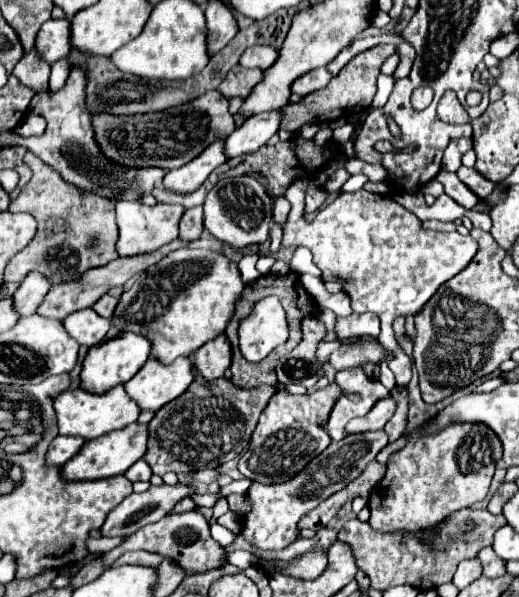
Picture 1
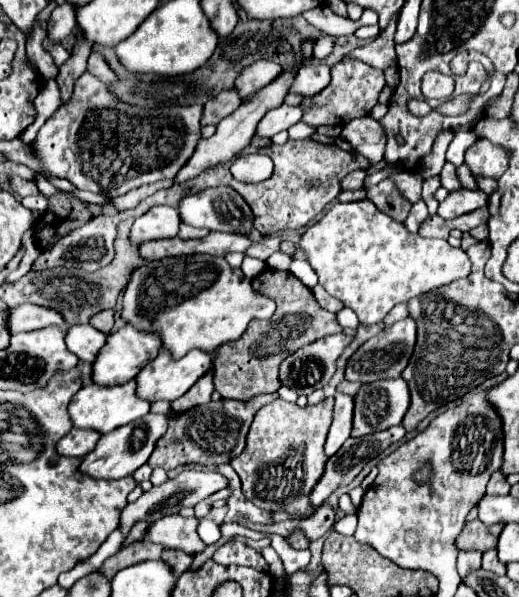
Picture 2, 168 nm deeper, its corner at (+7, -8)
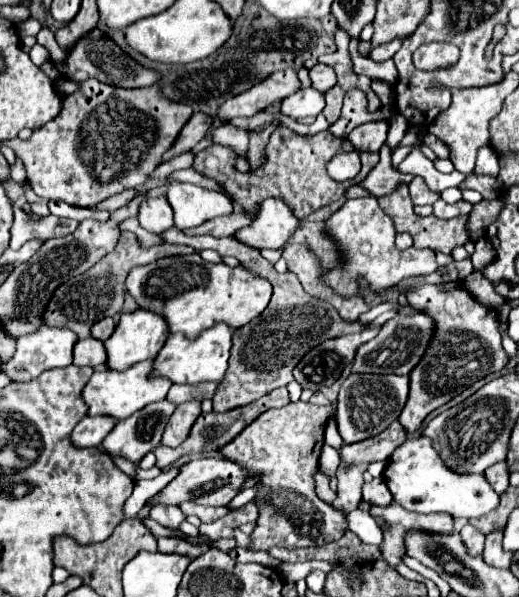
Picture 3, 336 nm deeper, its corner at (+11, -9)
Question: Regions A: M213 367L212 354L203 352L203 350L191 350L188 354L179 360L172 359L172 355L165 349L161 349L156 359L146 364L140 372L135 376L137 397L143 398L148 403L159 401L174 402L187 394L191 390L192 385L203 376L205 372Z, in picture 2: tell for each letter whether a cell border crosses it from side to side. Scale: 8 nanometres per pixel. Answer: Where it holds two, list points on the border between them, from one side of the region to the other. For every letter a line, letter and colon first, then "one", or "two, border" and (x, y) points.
A: one

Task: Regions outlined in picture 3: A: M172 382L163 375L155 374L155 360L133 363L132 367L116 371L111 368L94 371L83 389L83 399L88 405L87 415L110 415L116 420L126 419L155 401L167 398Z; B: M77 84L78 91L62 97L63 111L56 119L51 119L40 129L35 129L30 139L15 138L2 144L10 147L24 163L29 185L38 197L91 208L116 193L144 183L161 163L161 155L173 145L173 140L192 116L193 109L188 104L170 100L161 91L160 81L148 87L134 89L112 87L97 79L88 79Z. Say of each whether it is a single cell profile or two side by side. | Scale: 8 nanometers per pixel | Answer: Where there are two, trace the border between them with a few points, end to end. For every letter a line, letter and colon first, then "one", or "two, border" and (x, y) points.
A: one
B: one

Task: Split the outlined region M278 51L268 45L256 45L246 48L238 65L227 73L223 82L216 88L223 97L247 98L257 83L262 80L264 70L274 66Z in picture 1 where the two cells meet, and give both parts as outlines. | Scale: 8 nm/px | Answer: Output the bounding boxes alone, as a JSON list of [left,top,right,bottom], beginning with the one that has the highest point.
[[238,46,278,71],[216,65,264,98]]

